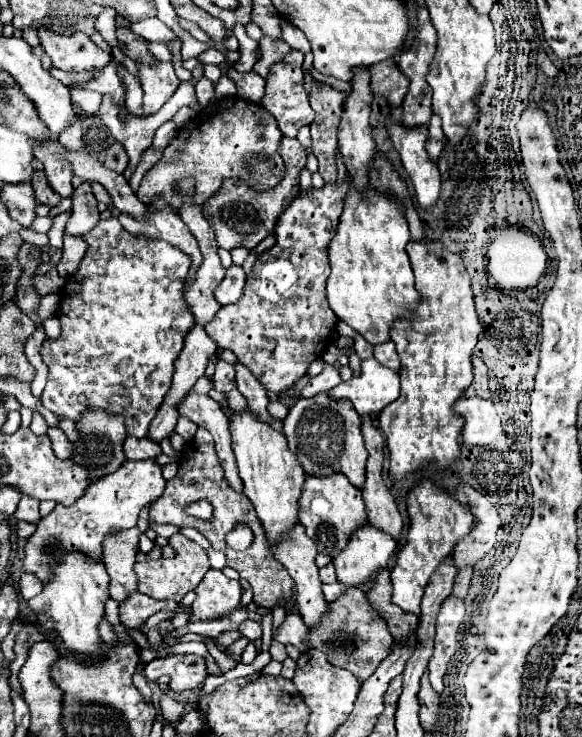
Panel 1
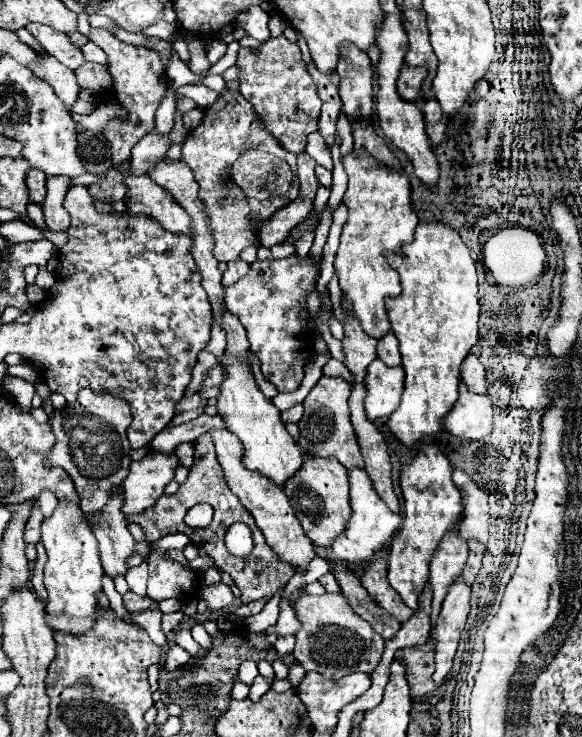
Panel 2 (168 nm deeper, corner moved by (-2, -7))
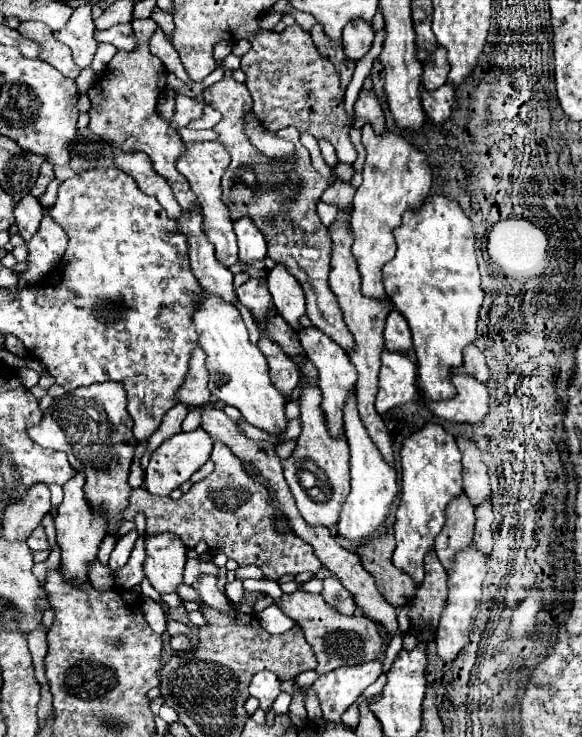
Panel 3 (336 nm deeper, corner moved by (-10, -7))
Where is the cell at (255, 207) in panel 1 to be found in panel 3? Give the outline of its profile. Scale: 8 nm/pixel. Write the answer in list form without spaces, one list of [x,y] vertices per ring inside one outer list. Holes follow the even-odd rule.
[[[301,134],[301,144],[307,148],[311,156],[313,168],[323,174],[325,178],[331,180],[331,188],[321,196],[323,202],[327,204],[335,204],[339,208],[339,214],[337,214],[337,220],[329,226],[329,234],[331,234],[331,240],[333,240],[333,246],[331,246],[331,272],[329,272],[329,286],[333,290],[333,294],[337,296],[339,304],[341,304],[341,310],[343,310],[343,316],[345,316],[345,322],[347,322],[347,328],[351,330],[351,334],[355,336],[355,350],[349,352],[349,358],[351,362],[355,364],[357,368],[357,374],[359,374],[359,380],[355,384],[355,396],[357,396],[357,402],[359,402],[359,416],[371,436],[371,440],[377,444],[377,448],[381,448],[381,454],[385,456],[385,460],[389,464],[393,464],[393,450],[391,450],[391,440],[389,440],[389,434],[387,434],[387,428],[381,420],[381,416],[377,414],[375,410],[375,396],[377,396],[377,376],[379,376],[379,368],[381,368],[381,352],[385,348],[385,340],[383,340],[383,328],[385,328],[385,318],[387,314],[391,312],[393,308],[393,302],[389,298],[383,298],[383,300],[377,300],[377,298],[367,298],[361,294],[361,276],[359,276],[359,270],[357,270],[357,260],[351,252],[351,244],[353,244],[353,232],[351,232],[351,224],[347,220],[347,212],[353,210],[353,194],[355,194],[355,188],[349,184],[349,182],[341,182],[339,178],[333,176],[331,167],[323,160],[319,148],[319,140],[311,134]]]

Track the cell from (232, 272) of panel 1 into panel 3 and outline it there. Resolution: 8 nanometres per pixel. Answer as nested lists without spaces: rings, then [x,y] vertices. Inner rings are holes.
[[[241,216],[233,222],[233,232],[237,236],[239,244],[239,258],[245,264],[251,264],[253,260],[263,260],[267,256],[267,242],[261,230],[253,224],[249,216]]]

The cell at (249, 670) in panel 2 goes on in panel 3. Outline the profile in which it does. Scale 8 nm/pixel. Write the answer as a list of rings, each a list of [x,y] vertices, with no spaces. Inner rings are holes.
[[[273,672],[255,674],[251,680],[251,686],[249,686],[249,694],[261,702],[261,708],[265,712],[271,710],[271,704],[279,696],[279,692],[281,692],[279,690],[279,678]]]

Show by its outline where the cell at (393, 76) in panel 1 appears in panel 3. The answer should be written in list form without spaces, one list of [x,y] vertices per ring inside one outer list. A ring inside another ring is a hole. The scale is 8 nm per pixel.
[[[437,46],[437,50],[427,58],[427,62],[423,66],[421,84],[427,90],[435,90],[447,82],[447,74],[449,74],[449,64],[447,64],[445,48]]]

